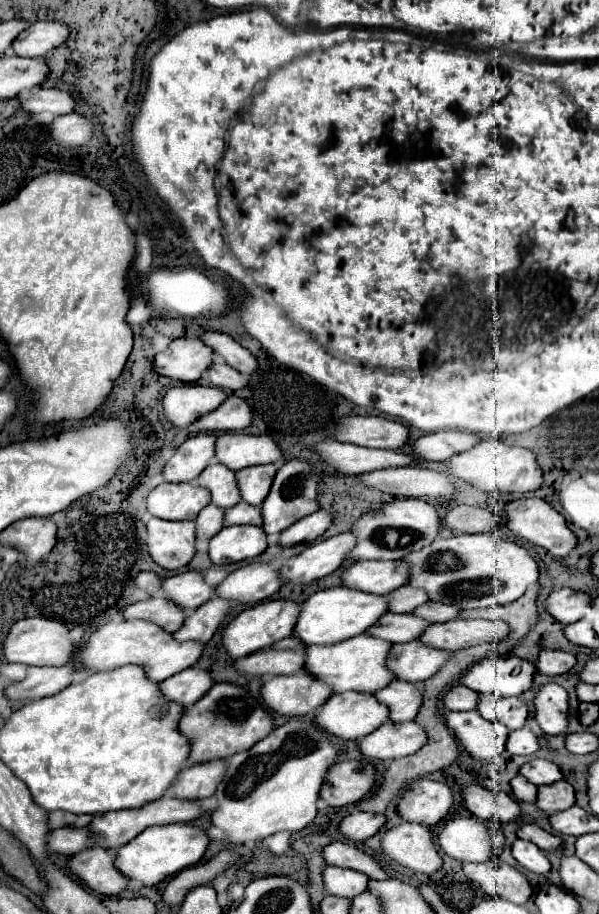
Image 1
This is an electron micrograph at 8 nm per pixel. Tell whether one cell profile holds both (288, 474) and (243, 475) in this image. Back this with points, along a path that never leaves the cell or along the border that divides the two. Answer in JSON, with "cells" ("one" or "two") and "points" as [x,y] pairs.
{"cells":"two","points":[[260,506],[271,490],[271,485],[275,480],[279,465]]}

